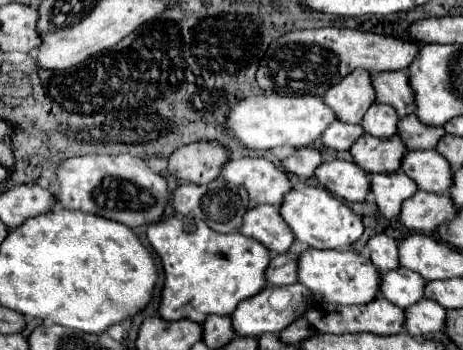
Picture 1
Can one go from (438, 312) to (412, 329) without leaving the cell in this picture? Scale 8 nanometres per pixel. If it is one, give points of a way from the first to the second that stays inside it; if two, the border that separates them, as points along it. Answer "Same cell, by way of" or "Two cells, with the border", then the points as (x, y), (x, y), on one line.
Same cell, by way of (421, 308), (412, 328)

